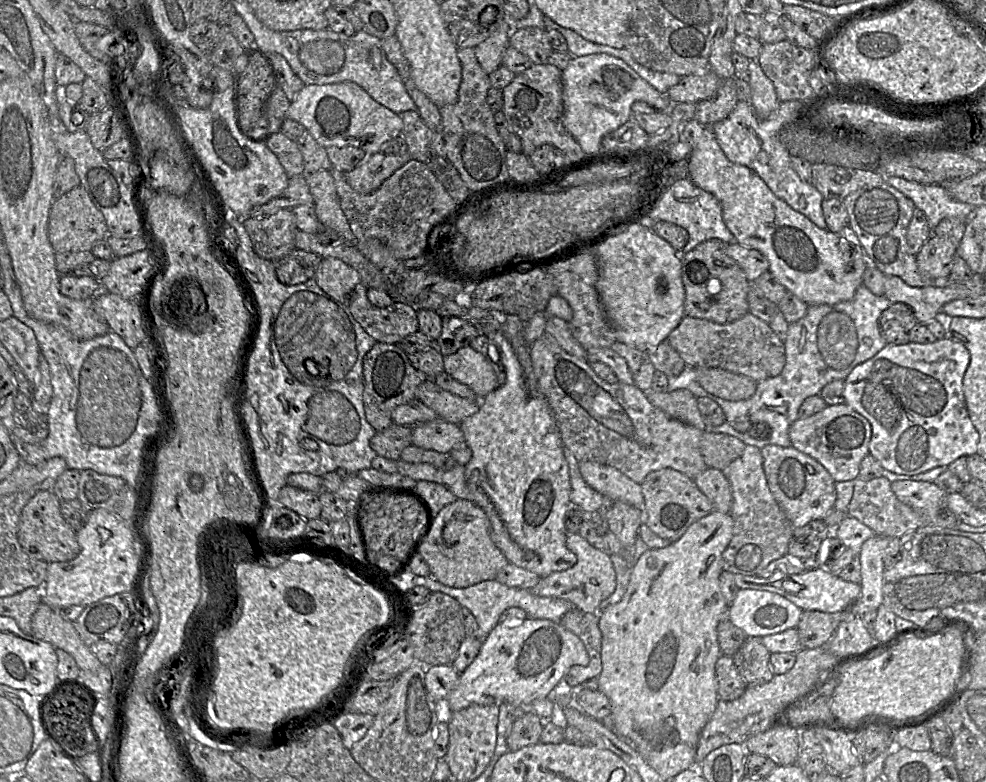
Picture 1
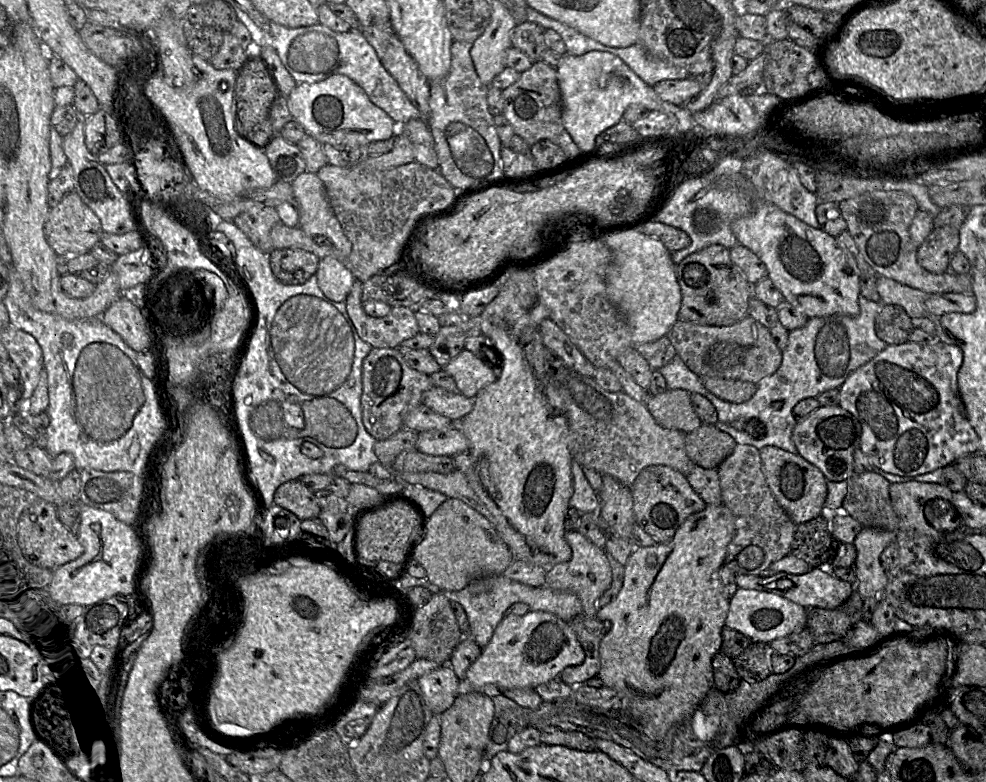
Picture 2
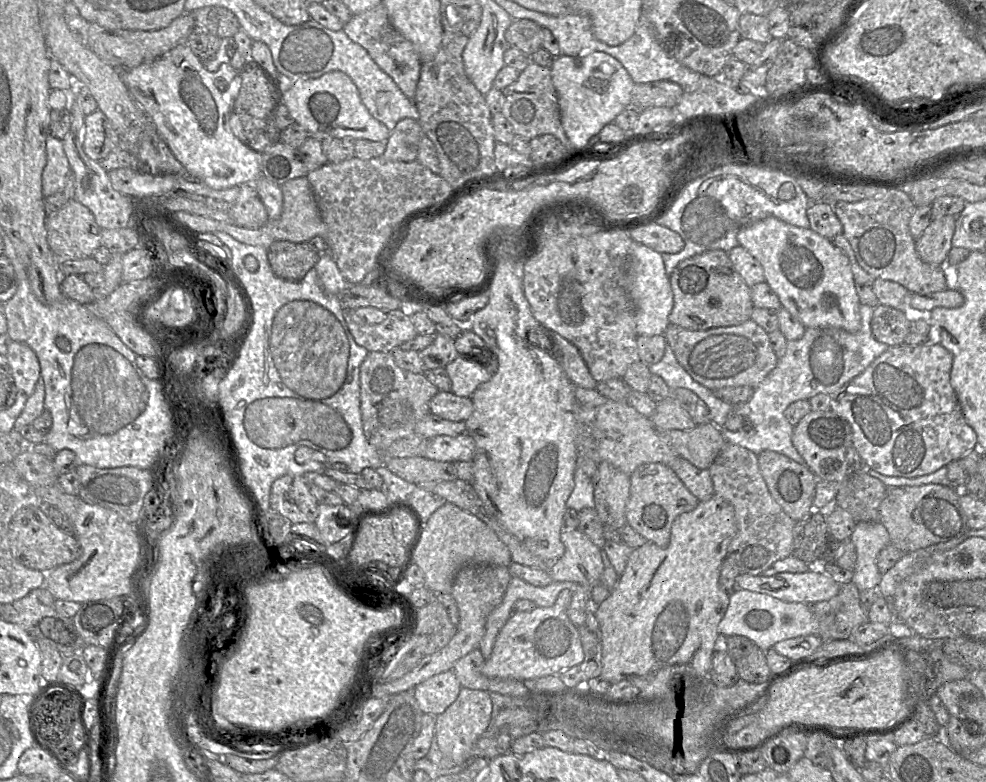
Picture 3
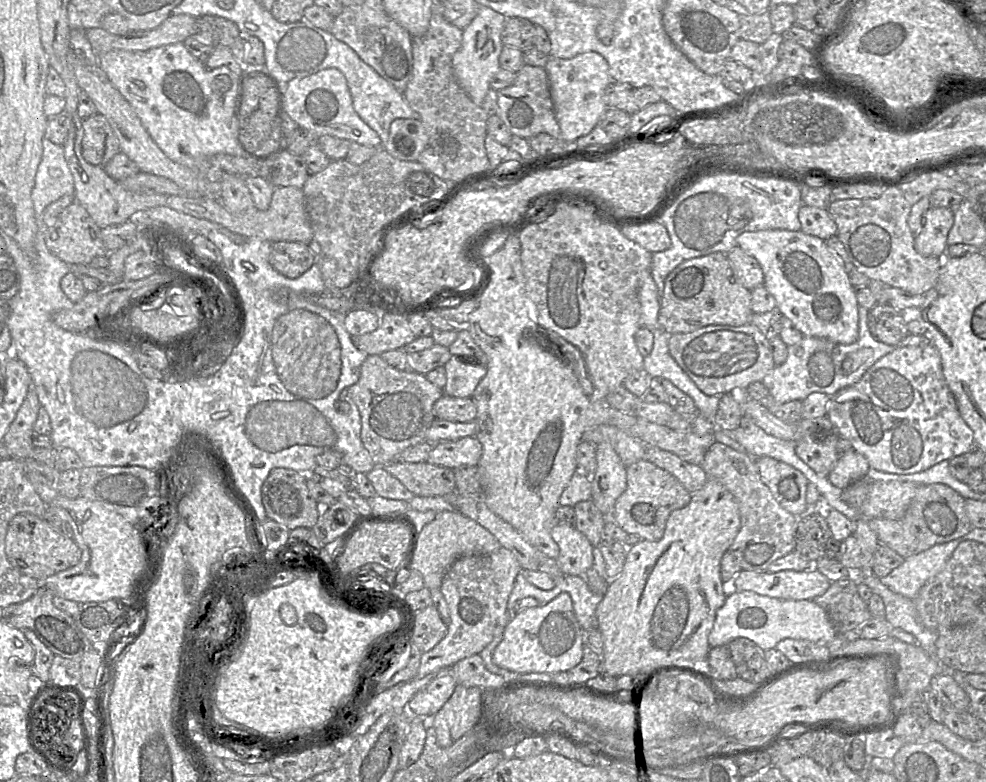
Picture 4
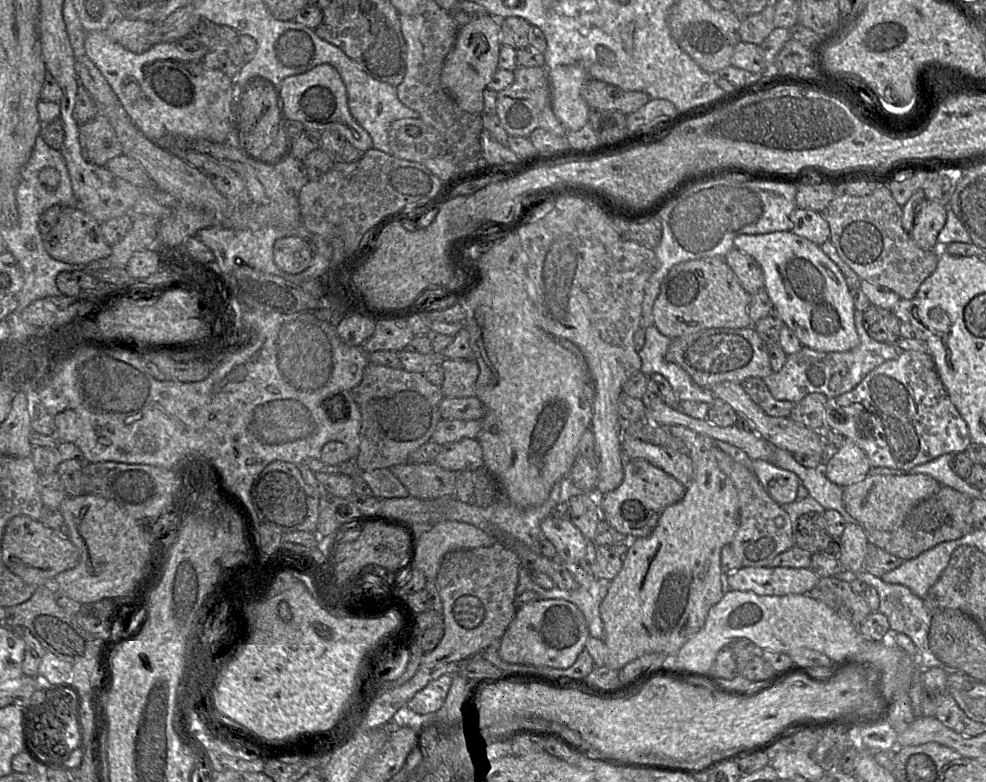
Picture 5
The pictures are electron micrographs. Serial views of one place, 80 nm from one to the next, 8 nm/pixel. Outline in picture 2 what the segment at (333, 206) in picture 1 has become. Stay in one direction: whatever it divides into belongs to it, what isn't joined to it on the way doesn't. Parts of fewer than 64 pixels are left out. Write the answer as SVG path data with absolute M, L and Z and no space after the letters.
M304 172L291 182L291 186L293 199L298 204L297 227L308 236L327 237L346 261L352 244L333 212L323 182L316 173Z

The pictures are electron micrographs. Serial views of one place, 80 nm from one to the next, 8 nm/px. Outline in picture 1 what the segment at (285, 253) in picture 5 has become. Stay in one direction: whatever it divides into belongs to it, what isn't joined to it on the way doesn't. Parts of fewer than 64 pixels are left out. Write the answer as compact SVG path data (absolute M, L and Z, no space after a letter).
M294 249L290 254L275 262L278 280L285 285L297 285L313 278L322 257L313 252Z

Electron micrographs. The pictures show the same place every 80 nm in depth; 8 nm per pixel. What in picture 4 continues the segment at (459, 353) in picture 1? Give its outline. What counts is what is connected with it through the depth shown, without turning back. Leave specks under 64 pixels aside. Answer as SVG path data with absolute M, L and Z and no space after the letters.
M452 355L444 365L446 384L443 394L452 397L468 398L486 375L487 368L478 358Z

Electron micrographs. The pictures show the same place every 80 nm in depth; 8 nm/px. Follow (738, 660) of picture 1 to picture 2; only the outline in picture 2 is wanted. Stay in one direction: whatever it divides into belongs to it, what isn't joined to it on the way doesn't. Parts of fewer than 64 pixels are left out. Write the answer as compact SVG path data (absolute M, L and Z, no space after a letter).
M751 642L751 644L733 659L735 668L741 677L748 682L765 680L773 672L771 669L771 654L775 653L769 644Z

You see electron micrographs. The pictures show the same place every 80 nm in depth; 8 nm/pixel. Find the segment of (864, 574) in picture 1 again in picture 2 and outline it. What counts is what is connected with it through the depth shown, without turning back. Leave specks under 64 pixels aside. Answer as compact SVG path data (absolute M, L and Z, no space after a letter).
M864 527L856 536L855 590L863 599L883 594L888 575L881 566L880 556L893 542L896 542L896 532L879 529Z

